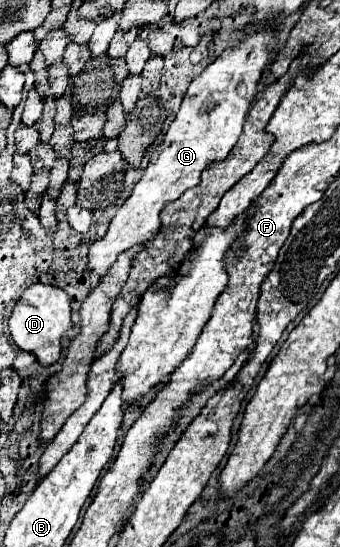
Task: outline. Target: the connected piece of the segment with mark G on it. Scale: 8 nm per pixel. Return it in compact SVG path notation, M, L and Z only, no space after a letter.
M270 27L252 33L234 47L226 49L212 65L208 65L190 83L182 107L176 119L172 121L168 133L164 135L164 141L150 155L150 163L142 179L136 183L132 195L122 203L122 207L110 221L106 235L94 241L92 247L88 249L86 267L92 273L104 277L122 251L152 241L162 227L160 223L162 207L168 201L178 199L186 189L196 187L200 183L202 171L210 163L228 157L228 153L232 151L242 133L246 113L254 101L254 91L258 87L264 67L270 61L274 45L276 45L276 33Z

